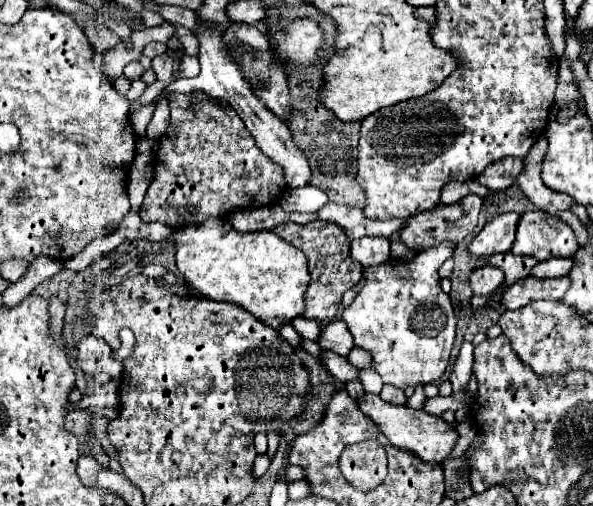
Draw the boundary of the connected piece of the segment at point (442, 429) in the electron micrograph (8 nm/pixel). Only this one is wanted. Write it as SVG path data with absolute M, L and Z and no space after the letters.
M364 394L360 400L360 410L370 416L378 428L386 434L386 438L404 450L414 452L416 456L420 456L424 462L444 462L444 458L454 450L454 446L458 444L458 428L446 420L442 420L440 416L432 416L424 410L412 410L408 406L394 406L394 404L386 404L380 400L380 396L374 394Z

